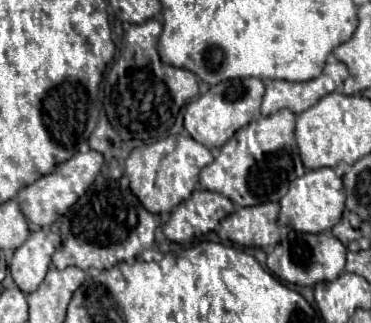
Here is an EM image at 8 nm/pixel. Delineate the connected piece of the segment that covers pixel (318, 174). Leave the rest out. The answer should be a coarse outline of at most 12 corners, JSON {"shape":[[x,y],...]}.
{"shape":[[330,167],[306,171],[280,199],[280,223],[330,231],[344,185]]}

